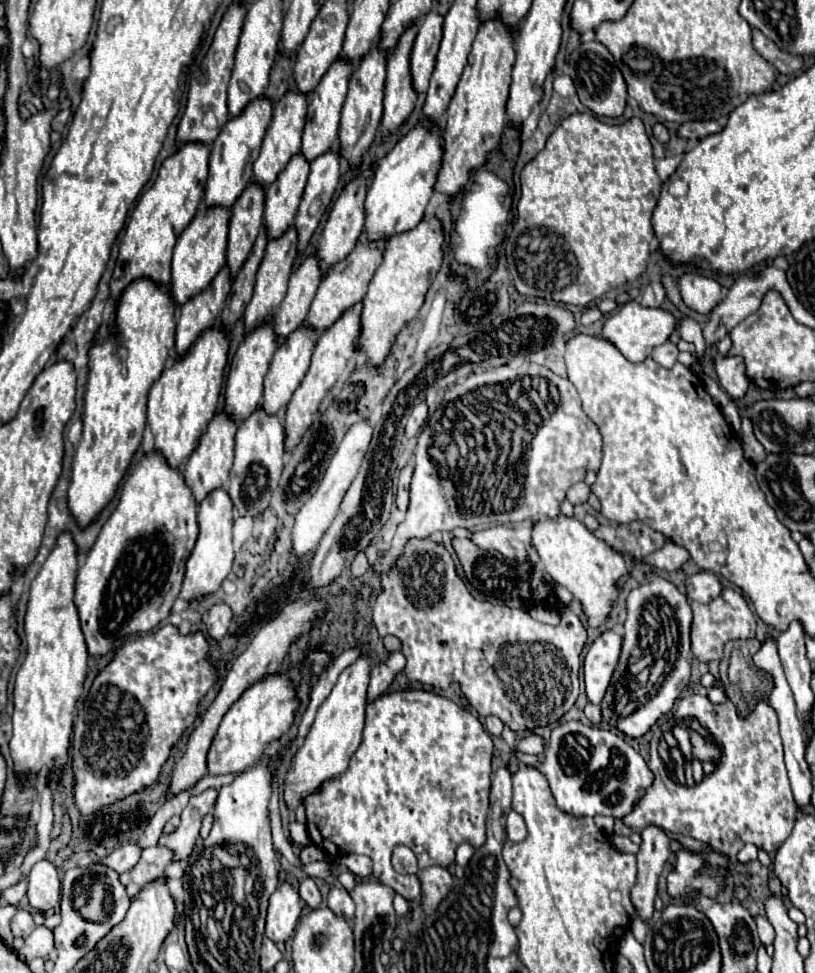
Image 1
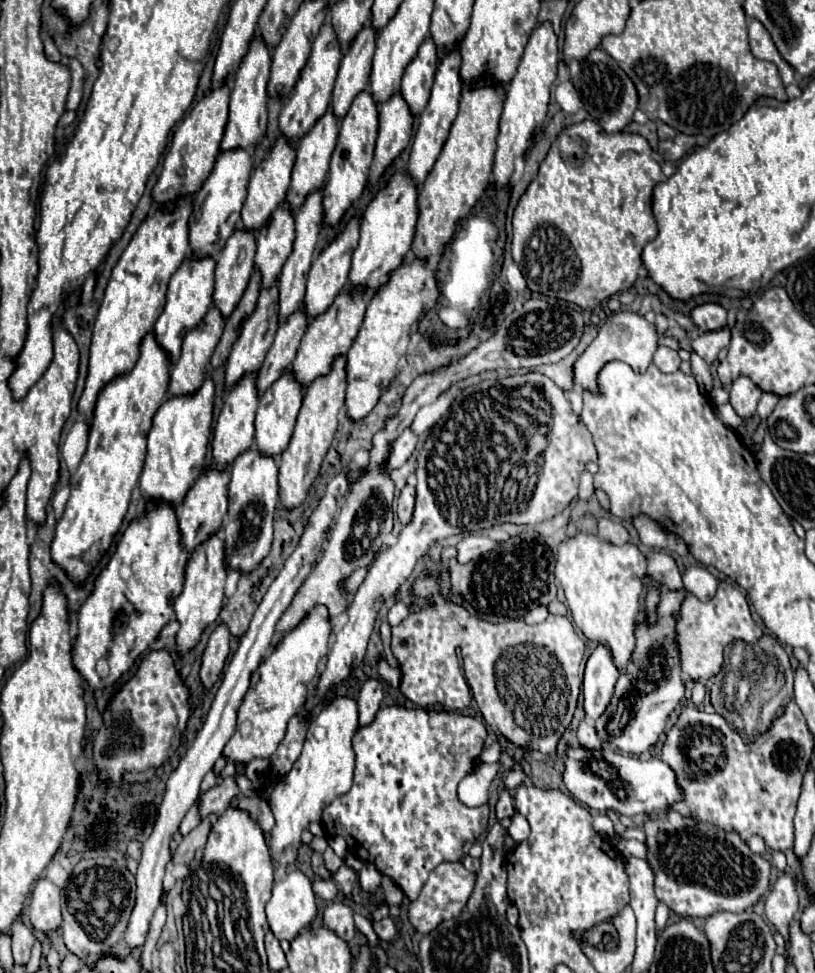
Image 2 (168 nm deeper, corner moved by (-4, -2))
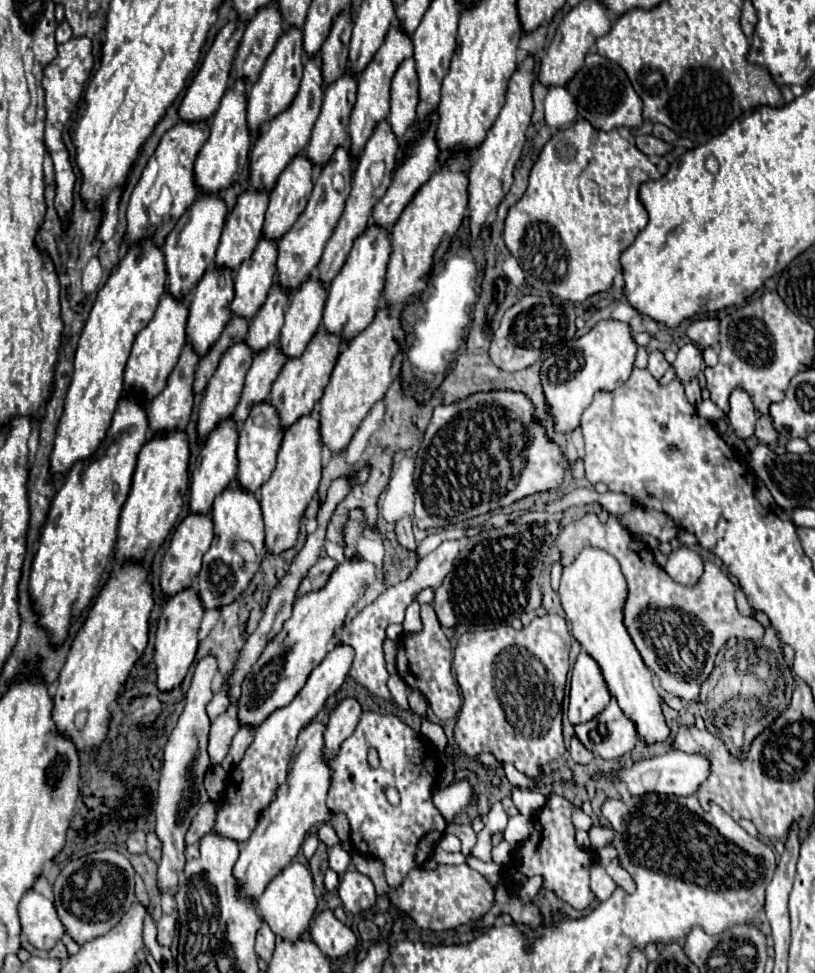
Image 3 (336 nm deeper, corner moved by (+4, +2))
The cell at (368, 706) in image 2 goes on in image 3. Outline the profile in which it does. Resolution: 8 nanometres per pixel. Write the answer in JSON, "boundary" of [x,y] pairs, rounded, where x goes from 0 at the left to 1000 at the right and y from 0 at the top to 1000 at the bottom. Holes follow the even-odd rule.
{"boundary":[[[425,718],[420,720],[420,725],[415,725],[407,731],[400,743],[400,751],[398,751],[398,780],[400,782],[407,780],[412,772],[417,770],[420,762],[434,753],[437,743],[442,741],[442,735],[444,735],[444,729],[437,718]]]}

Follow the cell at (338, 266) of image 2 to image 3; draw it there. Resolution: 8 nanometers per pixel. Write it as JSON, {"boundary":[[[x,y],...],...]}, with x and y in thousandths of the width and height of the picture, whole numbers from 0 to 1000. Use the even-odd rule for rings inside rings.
{"boundary":[[[388,285],[373,289],[353,307],[348,336],[344,340],[344,361],[353,367],[368,367],[395,332],[400,297]]]}

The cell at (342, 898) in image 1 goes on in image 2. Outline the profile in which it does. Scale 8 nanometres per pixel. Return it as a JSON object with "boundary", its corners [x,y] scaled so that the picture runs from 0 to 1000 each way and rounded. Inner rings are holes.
{"boundary":[[[407,926],[400,936],[398,936],[398,949],[412,957],[420,965],[429,967],[437,959],[437,951],[434,951],[434,936],[427,928],[422,926]]]}

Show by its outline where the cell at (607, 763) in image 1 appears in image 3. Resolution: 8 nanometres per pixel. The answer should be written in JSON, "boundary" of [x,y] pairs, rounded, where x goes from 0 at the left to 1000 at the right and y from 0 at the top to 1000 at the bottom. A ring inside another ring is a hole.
{"boundary":[[[825,772],[817,776],[807,776],[793,782],[778,784],[773,790],[761,790],[758,801],[763,801],[771,807],[771,813],[775,817],[790,817],[790,815],[815,815],[815,817],[849,817],[856,813],[856,809],[869,801],[871,786],[866,778],[859,778],[856,774],[839,774],[839,772]]]}

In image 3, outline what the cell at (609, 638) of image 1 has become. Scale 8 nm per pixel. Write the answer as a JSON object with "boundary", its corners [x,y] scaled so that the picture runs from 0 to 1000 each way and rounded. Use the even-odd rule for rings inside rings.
{"boundary":[[[712,669],[699,698],[699,743],[712,745],[726,741],[726,737],[731,737],[746,727],[746,720],[748,712],[731,679],[721,671]]]}

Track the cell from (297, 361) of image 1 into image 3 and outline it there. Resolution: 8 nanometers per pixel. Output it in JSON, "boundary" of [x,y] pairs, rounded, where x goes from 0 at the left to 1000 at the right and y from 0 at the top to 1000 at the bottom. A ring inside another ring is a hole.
{"boundary":[[[317,414],[309,422],[307,429],[299,433],[297,443],[294,443],[294,451],[292,451],[292,461],[290,461],[290,470],[292,470],[292,498],[299,498],[299,503],[304,503],[304,507],[314,507],[324,494],[329,494],[329,490],[334,488],[336,480],[339,480],[339,468],[346,455],[346,441],[344,441],[344,431],[339,420],[331,414]]]}

